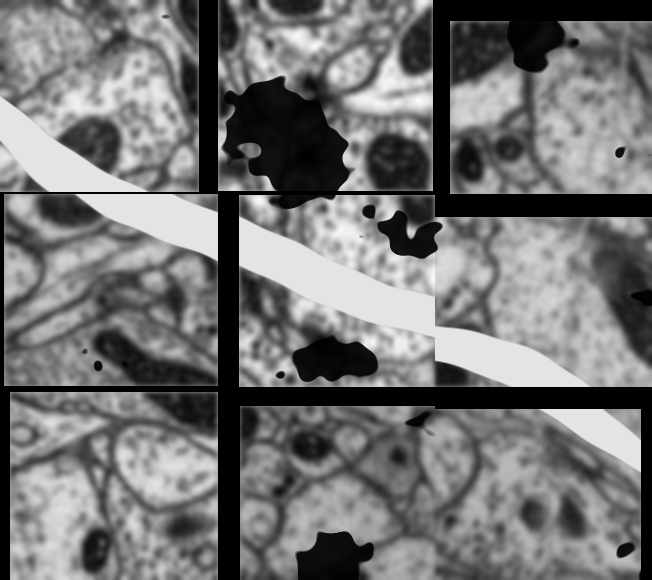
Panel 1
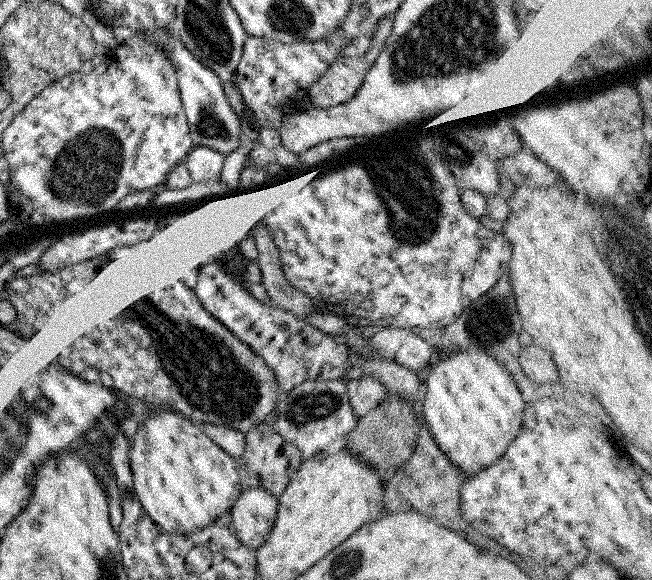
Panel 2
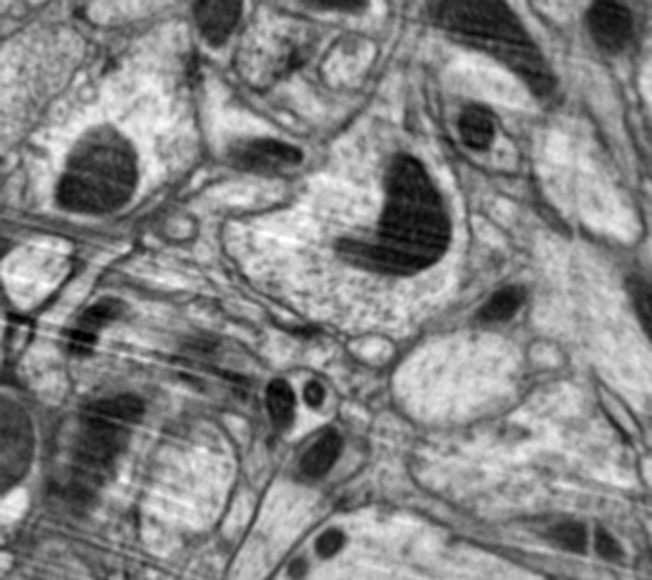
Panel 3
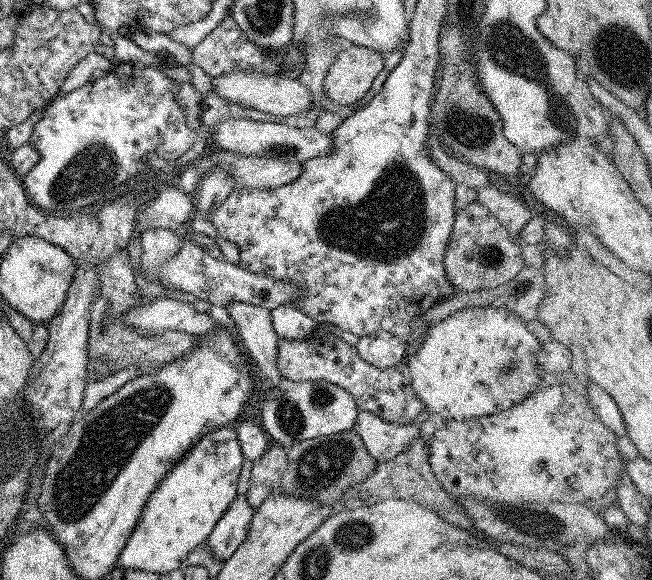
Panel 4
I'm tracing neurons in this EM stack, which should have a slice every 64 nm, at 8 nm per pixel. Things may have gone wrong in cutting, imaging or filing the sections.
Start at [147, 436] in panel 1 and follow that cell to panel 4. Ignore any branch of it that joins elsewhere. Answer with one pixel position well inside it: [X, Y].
[182, 512]

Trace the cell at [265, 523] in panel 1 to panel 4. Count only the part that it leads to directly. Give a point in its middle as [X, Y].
[229, 535]

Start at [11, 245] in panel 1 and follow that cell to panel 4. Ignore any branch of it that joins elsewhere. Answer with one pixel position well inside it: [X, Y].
[35, 276]

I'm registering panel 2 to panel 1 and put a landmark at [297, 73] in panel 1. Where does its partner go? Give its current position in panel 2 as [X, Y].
[287, 92]

